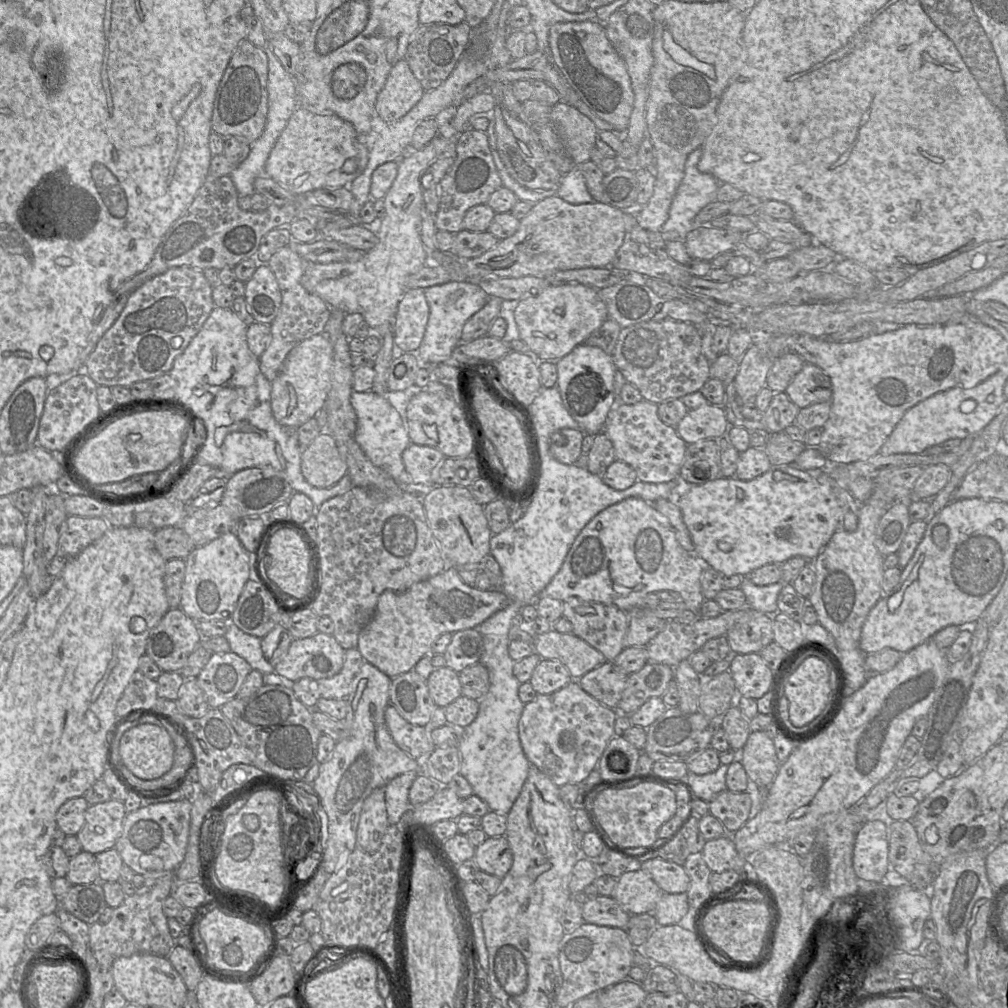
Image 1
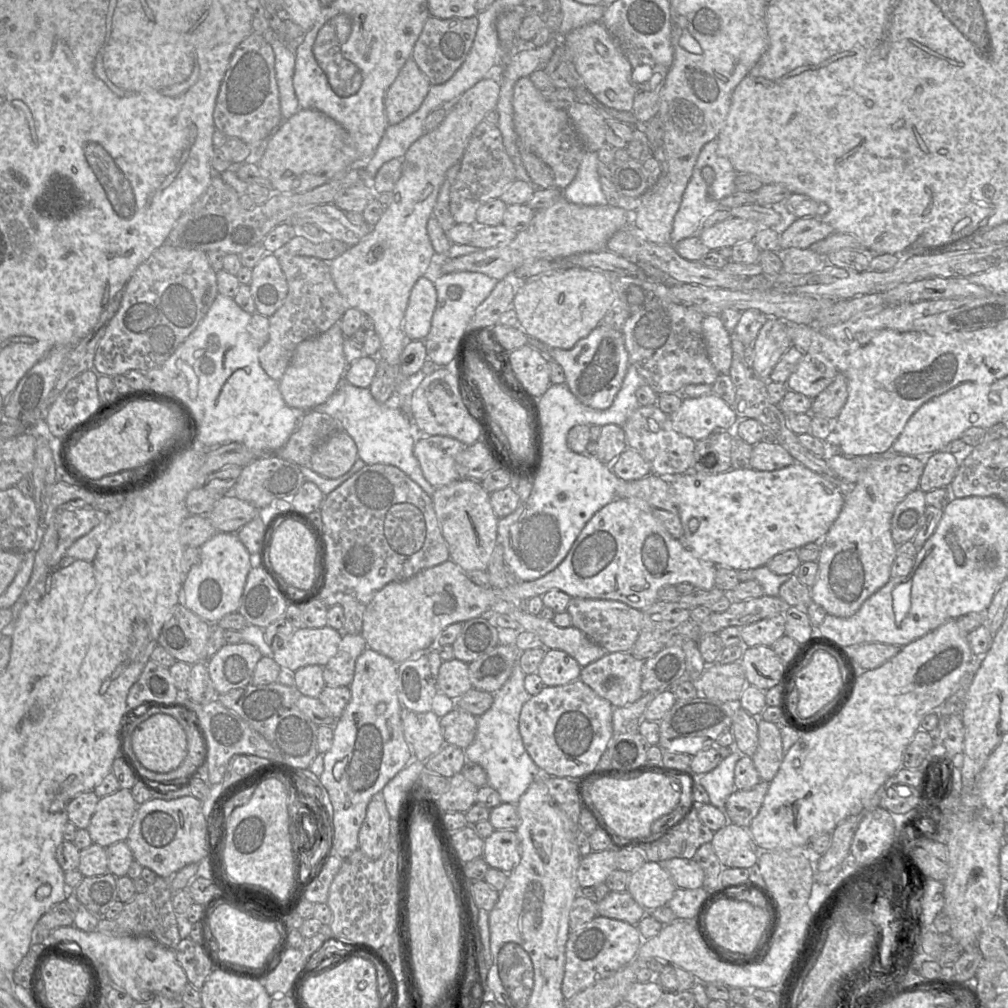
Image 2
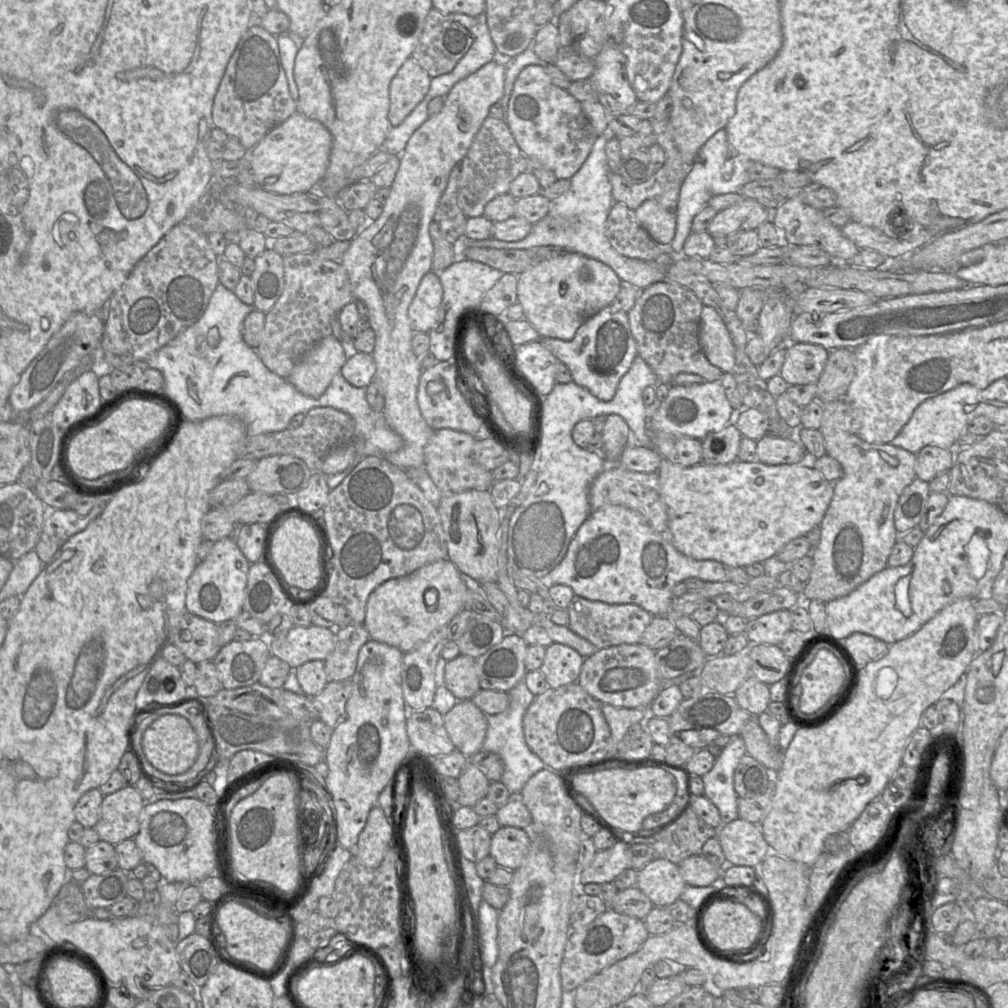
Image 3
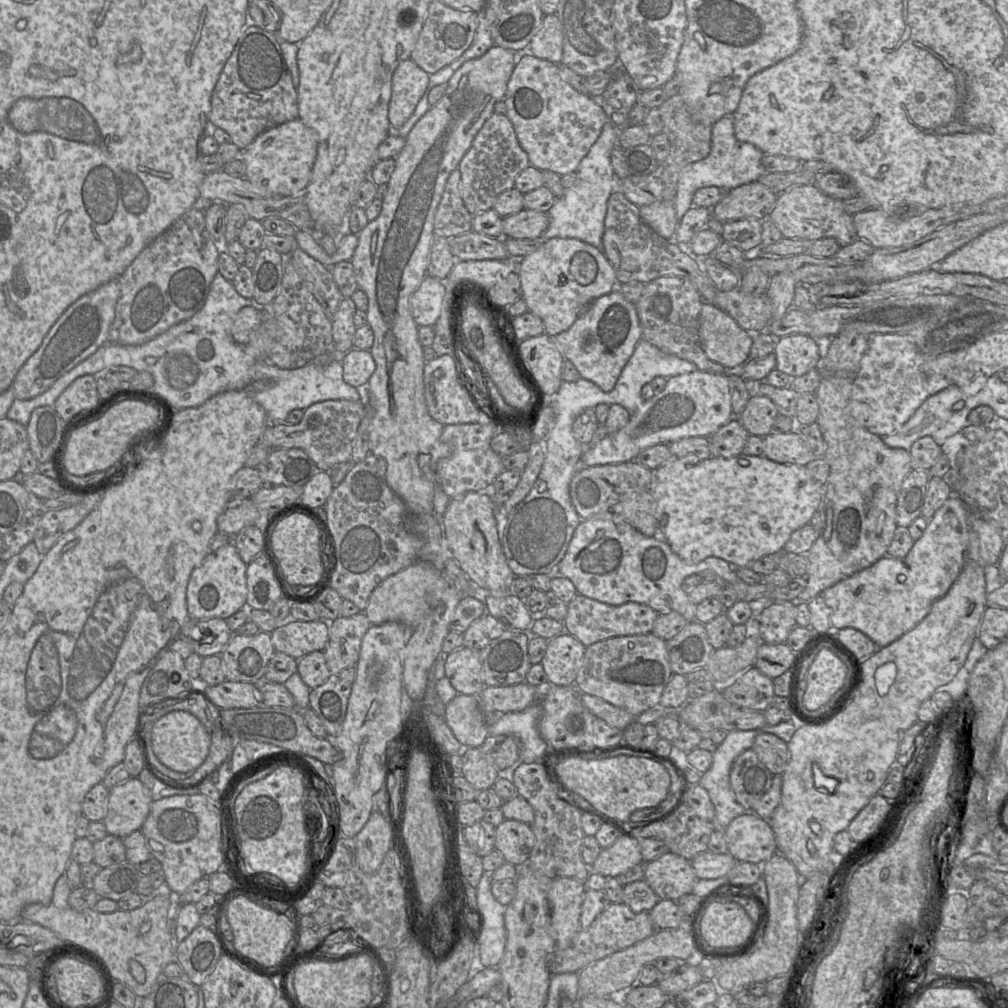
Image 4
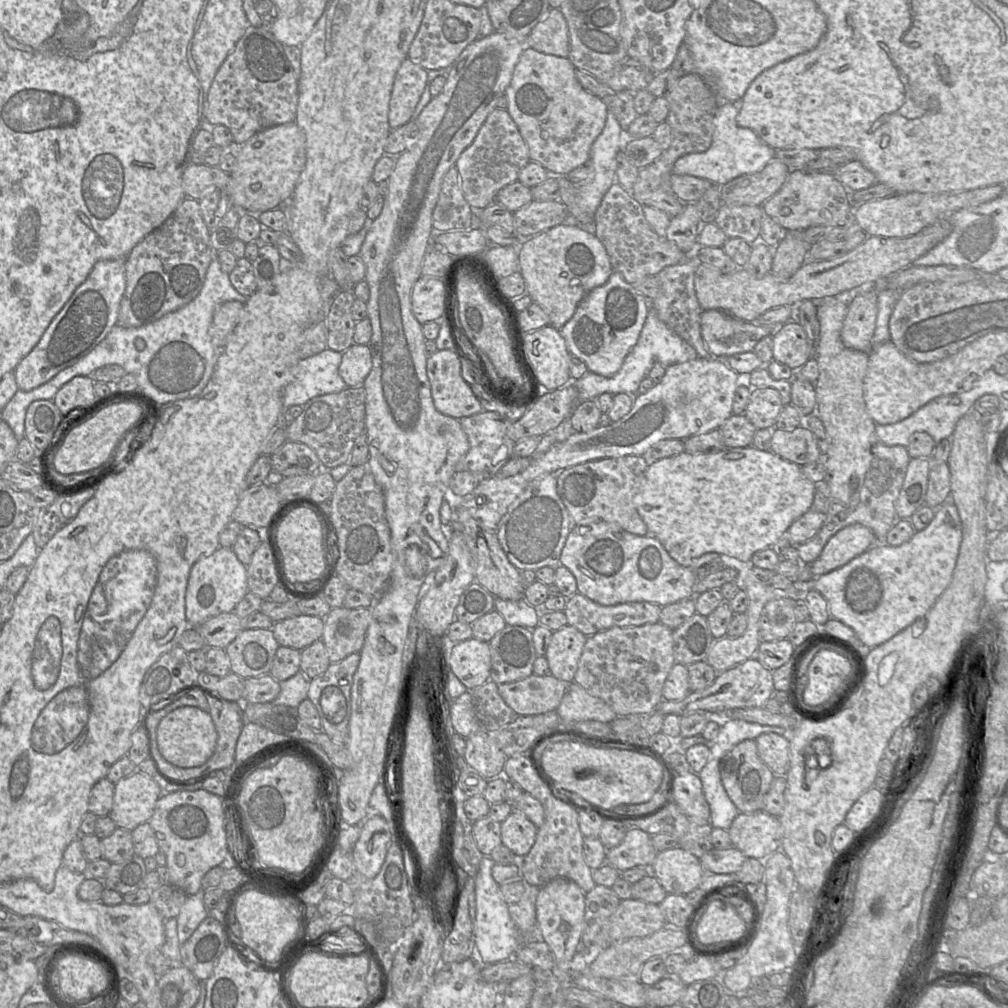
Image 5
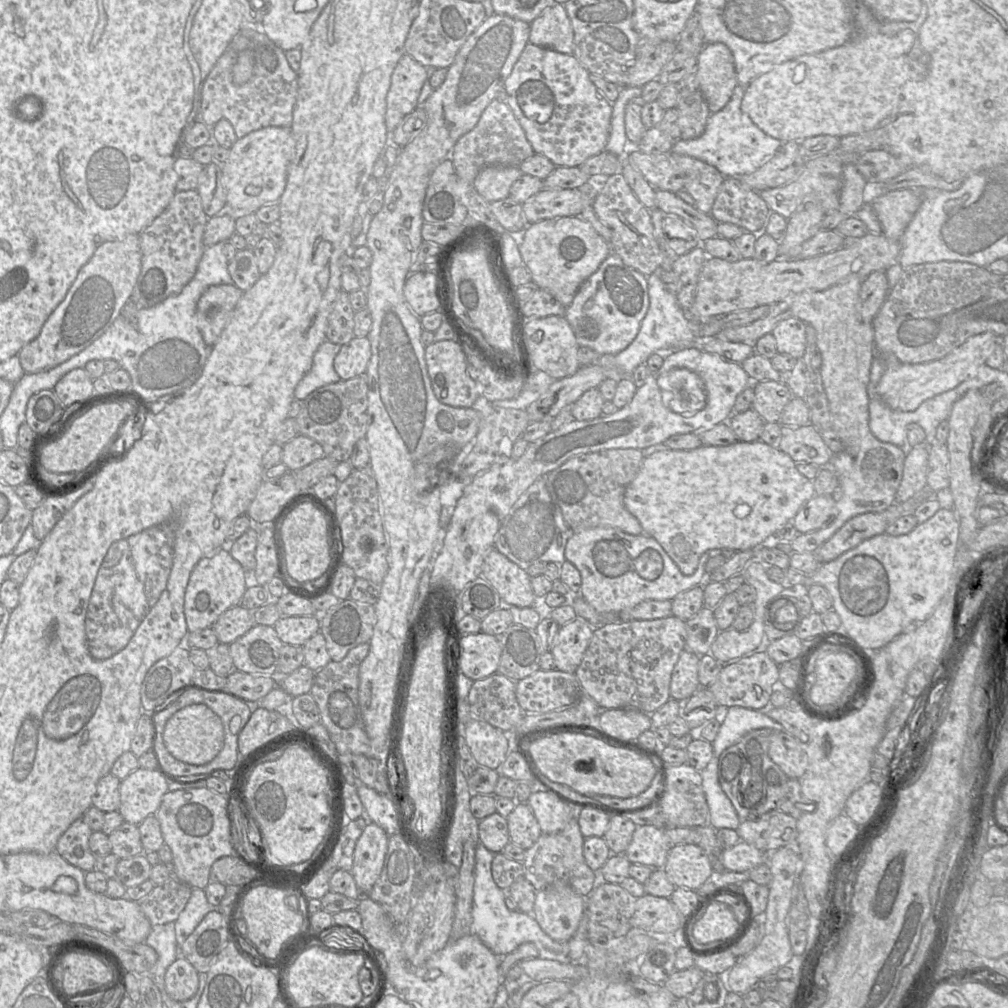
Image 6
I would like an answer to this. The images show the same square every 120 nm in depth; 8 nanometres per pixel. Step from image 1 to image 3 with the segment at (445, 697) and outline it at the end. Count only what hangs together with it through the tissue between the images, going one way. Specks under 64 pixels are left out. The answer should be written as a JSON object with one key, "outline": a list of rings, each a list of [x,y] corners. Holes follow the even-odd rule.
{"outline":[[[460,654],[446,661],[444,686],[457,700],[471,700],[480,690],[475,658]]]}

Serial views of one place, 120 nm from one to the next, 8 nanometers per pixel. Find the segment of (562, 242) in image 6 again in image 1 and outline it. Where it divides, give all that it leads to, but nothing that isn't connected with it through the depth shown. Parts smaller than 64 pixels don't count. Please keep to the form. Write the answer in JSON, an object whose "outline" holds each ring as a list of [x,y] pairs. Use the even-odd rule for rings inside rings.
{"outline":[[[568,283],[568,284],[550,284],[546,289],[544,289],[537,296],[524,298],[514,304],[514,319],[519,331],[520,339],[524,341],[531,351],[533,351],[536,355],[536,358],[539,361],[552,361],[559,360],[569,354],[575,347],[580,344],[583,344],[584,341],[593,333],[599,326],[608,318],[608,310],[606,304],[601,300],[598,295],[598,290],[585,286],[578,283]]]}

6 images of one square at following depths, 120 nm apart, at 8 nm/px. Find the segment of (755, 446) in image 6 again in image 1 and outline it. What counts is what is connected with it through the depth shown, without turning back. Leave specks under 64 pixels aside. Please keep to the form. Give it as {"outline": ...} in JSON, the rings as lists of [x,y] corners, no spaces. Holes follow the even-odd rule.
{"outline":[[[793,463],[772,467],[752,480],[720,477],[692,486],[677,499],[677,504],[691,535],[695,555],[705,567],[725,576],[748,576],[764,565],[784,563],[795,556],[813,561],[836,530],[842,528],[842,507],[828,484],[816,473],[800,470]]]}

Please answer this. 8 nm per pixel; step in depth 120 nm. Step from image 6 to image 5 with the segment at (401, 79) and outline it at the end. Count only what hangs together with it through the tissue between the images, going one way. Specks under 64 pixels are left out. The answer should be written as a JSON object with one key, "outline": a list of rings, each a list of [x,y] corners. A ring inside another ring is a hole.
{"outline":[[[406,58],[400,65],[390,97],[388,122],[391,130],[408,123],[424,92],[428,71]]]}

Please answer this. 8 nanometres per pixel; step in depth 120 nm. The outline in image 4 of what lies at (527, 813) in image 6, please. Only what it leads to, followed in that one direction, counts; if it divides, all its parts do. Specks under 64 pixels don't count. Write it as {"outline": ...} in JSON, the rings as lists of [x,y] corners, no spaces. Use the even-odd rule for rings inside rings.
{"outline":[[[504,819],[495,830],[495,849],[500,851],[505,862],[516,867],[524,866],[535,845],[531,825],[519,820]]]}

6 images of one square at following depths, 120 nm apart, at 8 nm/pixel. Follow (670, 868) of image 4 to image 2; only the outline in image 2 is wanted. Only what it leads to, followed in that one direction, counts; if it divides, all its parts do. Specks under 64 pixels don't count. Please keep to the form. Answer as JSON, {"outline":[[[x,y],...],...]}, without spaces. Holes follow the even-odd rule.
{"outline":[[[645,861],[630,873],[627,892],[646,910],[654,910],[673,897],[677,886],[671,875],[658,862]]]}

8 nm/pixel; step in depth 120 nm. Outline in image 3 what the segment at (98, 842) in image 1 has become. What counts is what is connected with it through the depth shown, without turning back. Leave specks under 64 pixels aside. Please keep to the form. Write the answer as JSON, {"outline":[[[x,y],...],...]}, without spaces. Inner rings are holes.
{"outline":[[[124,786],[104,795],[100,819],[93,827],[99,838],[113,845],[134,839],[140,830],[141,812],[145,803],[135,786]]]}

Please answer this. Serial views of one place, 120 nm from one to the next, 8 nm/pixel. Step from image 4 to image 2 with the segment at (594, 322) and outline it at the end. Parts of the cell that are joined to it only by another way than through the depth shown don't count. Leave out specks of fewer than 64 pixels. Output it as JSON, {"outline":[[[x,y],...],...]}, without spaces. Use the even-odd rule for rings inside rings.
{"outline":[[[599,325],[569,350],[549,348],[532,337],[529,337],[527,344],[539,350],[548,359],[555,360],[563,368],[566,384],[581,403],[596,410],[605,410],[612,405],[629,366],[629,355],[622,331]]]}

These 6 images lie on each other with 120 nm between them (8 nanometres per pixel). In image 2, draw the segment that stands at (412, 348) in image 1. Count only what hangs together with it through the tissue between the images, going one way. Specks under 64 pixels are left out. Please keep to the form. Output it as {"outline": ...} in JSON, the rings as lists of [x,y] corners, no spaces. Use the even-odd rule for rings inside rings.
{"outline":[[[424,275],[414,284],[403,317],[403,332],[407,340],[424,340],[429,333],[437,304],[434,283]]]}

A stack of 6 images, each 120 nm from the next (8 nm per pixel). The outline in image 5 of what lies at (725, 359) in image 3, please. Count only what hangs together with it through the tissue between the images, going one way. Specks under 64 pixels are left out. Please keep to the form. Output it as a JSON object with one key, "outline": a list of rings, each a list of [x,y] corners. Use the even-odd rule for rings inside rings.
{"outline":[[[717,309],[703,310],[701,335],[711,357],[729,357],[751,352],[765,336],[773,336],[781,325],[755,325]]]}

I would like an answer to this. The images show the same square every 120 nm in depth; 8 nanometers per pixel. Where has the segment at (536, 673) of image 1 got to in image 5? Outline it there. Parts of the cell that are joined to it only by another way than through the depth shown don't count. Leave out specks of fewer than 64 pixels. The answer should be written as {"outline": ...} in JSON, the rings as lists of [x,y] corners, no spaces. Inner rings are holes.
{"outline":[[[568,624],[554,631],[545,654],[550,674],[573,683],[586,640],[586,635]]]}

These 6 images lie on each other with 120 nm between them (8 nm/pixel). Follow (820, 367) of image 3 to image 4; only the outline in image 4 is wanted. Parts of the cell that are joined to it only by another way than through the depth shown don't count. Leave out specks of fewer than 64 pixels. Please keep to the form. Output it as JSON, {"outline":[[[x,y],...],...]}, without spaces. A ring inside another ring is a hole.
{"outline":[[[804,334],[776,338],[774,354],[776,369],[792,378],[802,376],[812,369],[819,369],[821,363],[818,343]]]}

